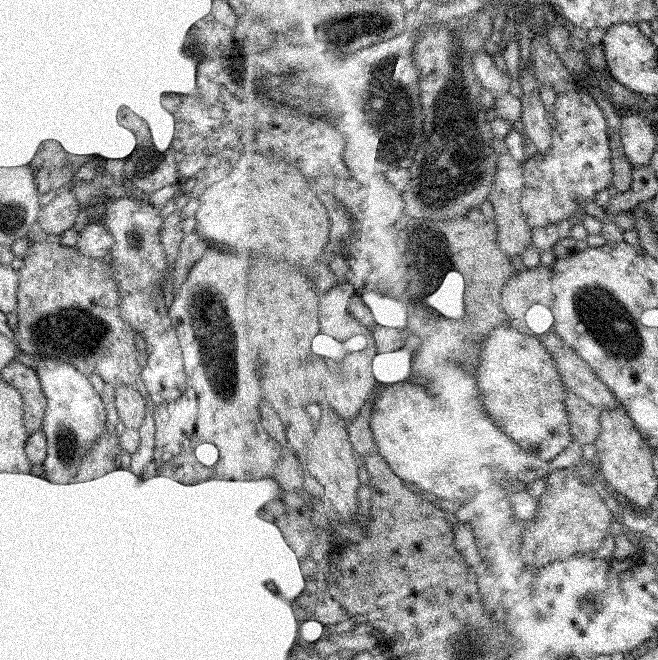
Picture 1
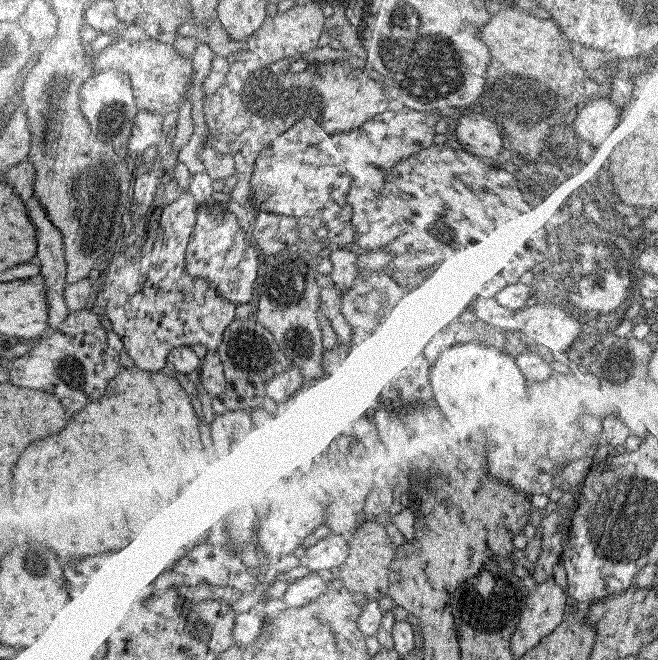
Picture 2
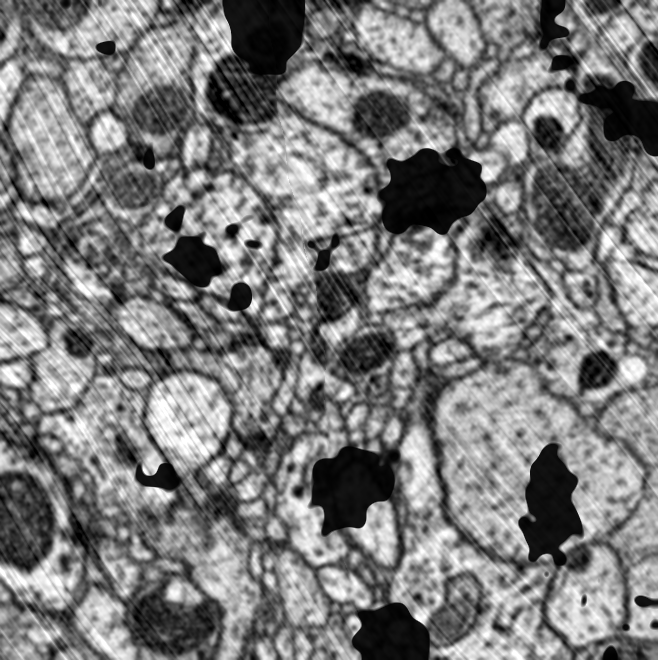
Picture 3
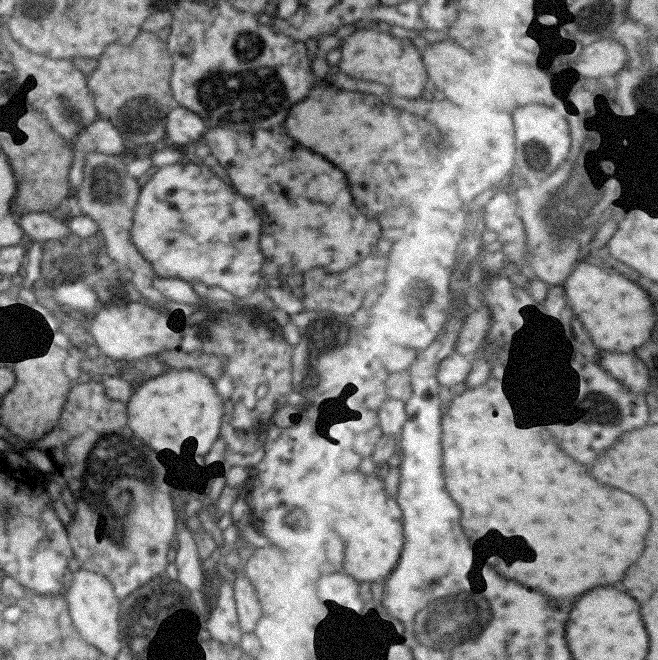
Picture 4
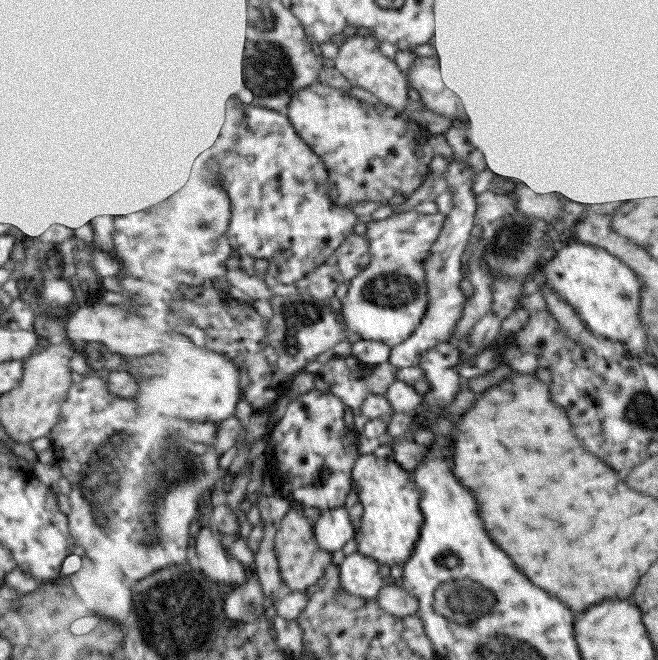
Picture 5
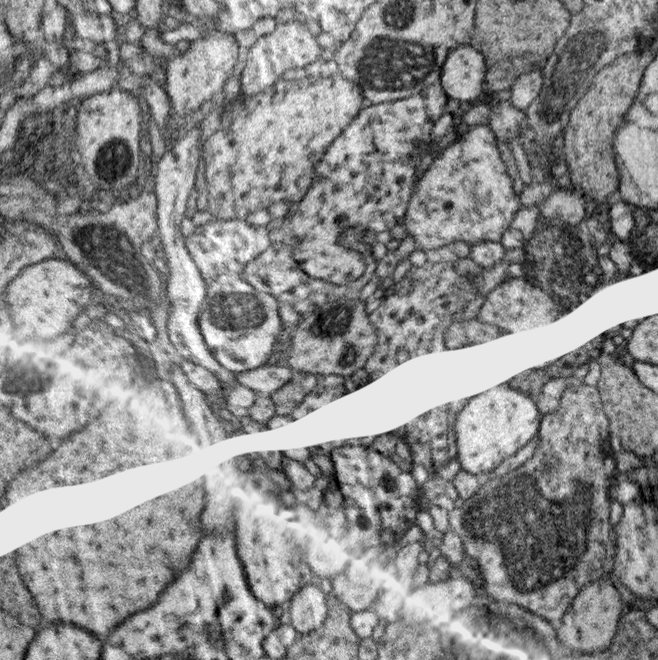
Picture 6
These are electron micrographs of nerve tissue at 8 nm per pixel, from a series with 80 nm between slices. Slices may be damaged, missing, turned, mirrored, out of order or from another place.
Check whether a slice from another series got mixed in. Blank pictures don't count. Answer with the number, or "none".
1

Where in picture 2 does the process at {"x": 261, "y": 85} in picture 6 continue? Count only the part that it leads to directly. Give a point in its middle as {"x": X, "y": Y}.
{"x": 301, "y": 30}

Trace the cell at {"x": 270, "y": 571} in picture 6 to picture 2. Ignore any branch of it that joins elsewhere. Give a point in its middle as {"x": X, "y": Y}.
{"x": 296, "y": 514}

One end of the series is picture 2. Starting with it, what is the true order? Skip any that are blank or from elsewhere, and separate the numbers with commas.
2, 3, 4, 5, 6

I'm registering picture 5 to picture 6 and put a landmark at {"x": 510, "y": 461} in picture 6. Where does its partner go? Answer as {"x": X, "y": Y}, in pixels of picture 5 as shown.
{"x": 172, "y": 421}

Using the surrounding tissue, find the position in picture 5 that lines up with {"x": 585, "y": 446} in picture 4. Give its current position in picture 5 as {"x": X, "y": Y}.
{"x": 627, "y": 448}

